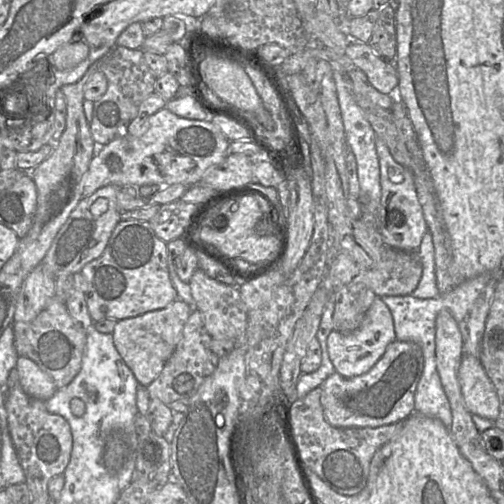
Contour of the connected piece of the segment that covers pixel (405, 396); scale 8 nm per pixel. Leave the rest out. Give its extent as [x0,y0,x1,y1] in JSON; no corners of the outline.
[320,339,423,428]

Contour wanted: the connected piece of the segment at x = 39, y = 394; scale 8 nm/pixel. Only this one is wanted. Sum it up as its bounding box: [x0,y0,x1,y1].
[16,357,59,401]

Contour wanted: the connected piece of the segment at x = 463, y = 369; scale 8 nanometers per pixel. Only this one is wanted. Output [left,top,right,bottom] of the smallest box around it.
[458,354,499,420]

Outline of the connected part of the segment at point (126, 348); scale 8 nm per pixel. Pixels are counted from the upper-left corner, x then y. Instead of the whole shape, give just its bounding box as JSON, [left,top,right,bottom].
[111,298,191,386]

